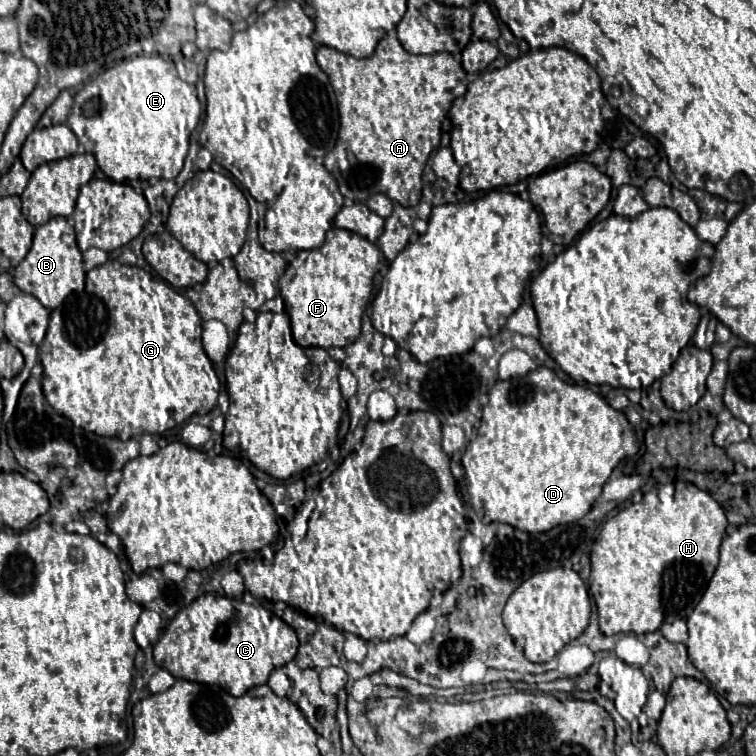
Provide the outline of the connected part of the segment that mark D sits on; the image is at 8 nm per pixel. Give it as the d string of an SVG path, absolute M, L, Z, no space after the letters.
M538 366L522 378L498 380L488 396L490 402L484 406L484 422L480 420L478 436L468 444L462 456L468 494L482 502L484 522L504 522L528 534L576 522L586 516L598 500L616 464L639 450L636 434L624 412L614 410L588 386L560 380L546 366Z

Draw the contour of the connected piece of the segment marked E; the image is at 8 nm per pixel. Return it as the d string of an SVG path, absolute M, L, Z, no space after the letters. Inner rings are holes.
M136 56L122 60L116 66L104 70L74 96L74 106L68 116L68 126L76 134L78 142L92 152L100 170L116 180L148 180L148 178L176 178L184 166L188 154L190 133L202 114L194 88L178 78L174 62L166 62L160 56Z

